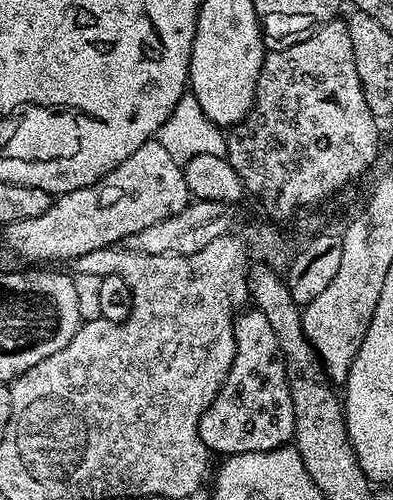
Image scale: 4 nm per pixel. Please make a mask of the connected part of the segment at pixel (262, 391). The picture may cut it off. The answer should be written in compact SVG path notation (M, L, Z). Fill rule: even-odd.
M243 309L235 317L235 356L233 365L217 393L217 397L205 409L199 422L201 441L205 441L208 452L219 454L219 457L253 453L254 451L275 451L286 447L295 438L295 418L293 417L293 397L287 380L287 362L283 360L281 345L273 325L265 318L265 313L258 309Z

